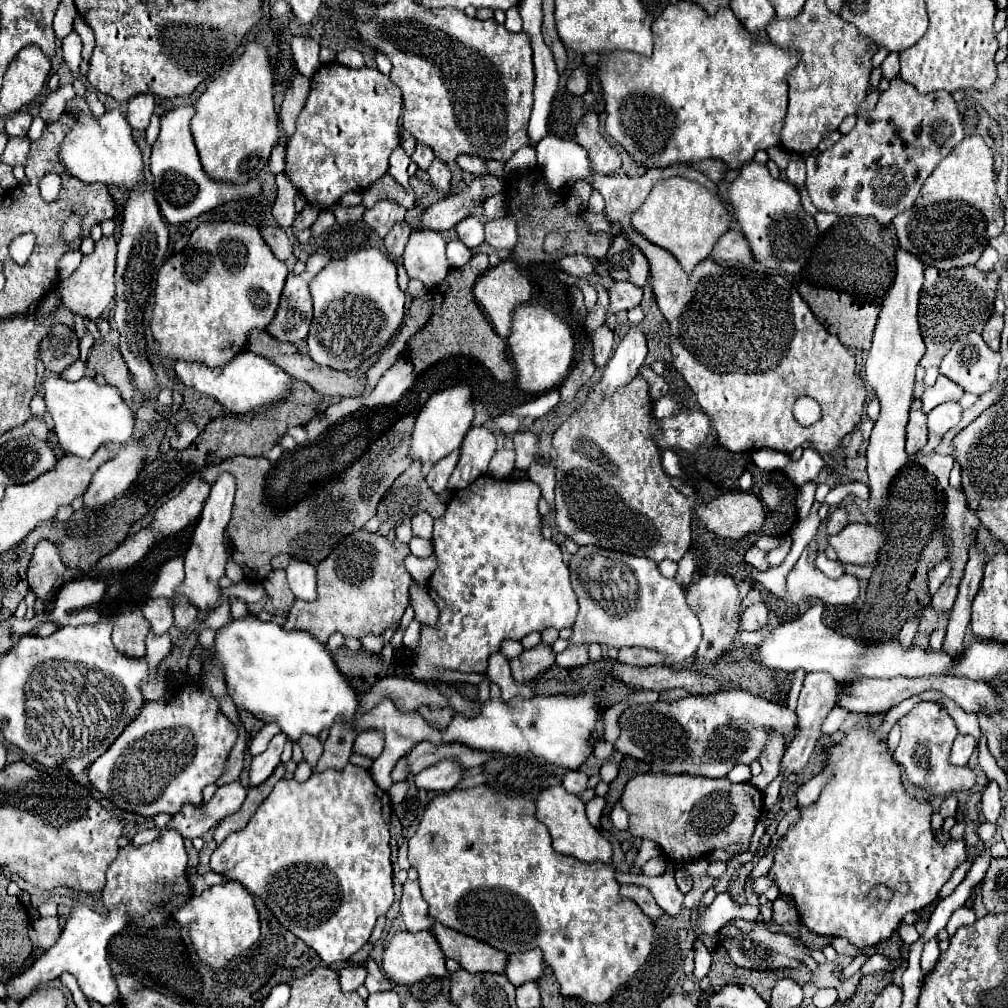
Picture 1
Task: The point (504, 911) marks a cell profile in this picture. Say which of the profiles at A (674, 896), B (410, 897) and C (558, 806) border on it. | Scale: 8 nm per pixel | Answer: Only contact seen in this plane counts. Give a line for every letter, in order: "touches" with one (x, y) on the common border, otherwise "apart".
A: touches (617, 878)
B: touches (425, 901)
C: touches (558, 851)

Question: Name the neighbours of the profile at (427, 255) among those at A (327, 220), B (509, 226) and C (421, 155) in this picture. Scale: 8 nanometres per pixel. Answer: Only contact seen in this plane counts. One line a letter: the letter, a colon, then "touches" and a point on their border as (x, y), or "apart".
A: apart
B: apart
C: apart

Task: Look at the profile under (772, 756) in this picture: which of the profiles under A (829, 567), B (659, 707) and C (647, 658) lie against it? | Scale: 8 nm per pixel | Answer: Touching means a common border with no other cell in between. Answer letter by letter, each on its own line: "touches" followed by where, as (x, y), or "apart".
A: apart
B: touches (767, 742)
C: apart

